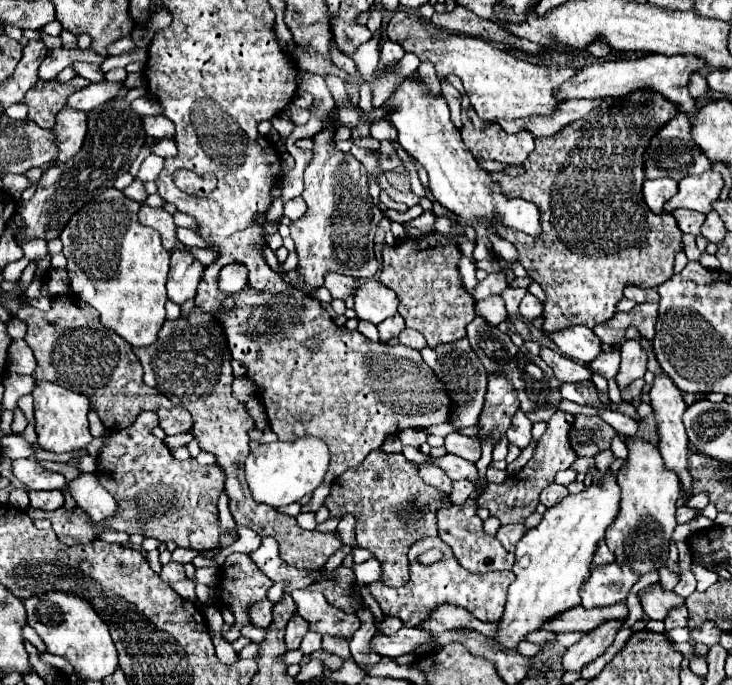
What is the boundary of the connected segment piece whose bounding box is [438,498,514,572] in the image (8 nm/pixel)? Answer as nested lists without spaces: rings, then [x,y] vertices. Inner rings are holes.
[[[474,498],[466,500],[466,504],[462,506],[444,506],[438,510],[438,536],[454,550],[454,556],[458,558],[458,562],[470,570],[470,572],[490,572],[490,570],[510,570],[514,564],[514,554],[504,550],[502,544],[498,542],[498,538],[490,536],[484,526],[482,520],[476,514],[478,508],[474,508]],[[476,516],[476,524],[472,524],[472,518]]]

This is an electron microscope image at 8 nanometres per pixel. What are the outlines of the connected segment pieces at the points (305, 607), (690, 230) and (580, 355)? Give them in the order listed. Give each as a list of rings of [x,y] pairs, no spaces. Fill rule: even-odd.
[[[296,590],[292,598],[298,606],[298,614],[306,618],[310,630],[314,632],[350,640],[352,634],[360,628],[360,620],[356,614],[342,614],[342,610],[326,602],[322,592]]]
[[[674,210],[672,216],[676,218],[680,230],[684,234],[694,234],[694,236],[700,236],[700,226],[704,222],[704,214],[698,214],[698,212],[692,212],[692,210]]]
[[[570,326],[568,330],[544,332],[560,350],[560,354],[578,360],[592,362],[600,354],[600,340],[594,338],[594,332],[586,326]]]

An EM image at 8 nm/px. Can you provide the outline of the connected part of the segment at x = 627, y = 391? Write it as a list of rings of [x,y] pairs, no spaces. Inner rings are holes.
[[[638,378],[638,380],[630,382],[630,384],[622,390],[622,398],[626,398],[626,402],[632,402],[632,398],[642,392],[642,386],[644,386],[644,378]]]

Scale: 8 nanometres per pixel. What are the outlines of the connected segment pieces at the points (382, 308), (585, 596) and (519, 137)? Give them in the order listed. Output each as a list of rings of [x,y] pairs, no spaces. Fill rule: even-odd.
[[[372,278],[356,286],[354,310],[360,320],[380,324],[398,312],[398,298],[394,290],[382,286],[382,282]]]
[[[610,562],[606,566],[594,566],[580,590],[582,606],[596,608],[624,602],[630,588],[638,582],[638,578],[640,574],[634,574],[630,566],[622,566],[618,562]]]
[[[450,74],[446,78],[460,94],[462,94],[462,122],[464,122],[464,128],[462,128],[462,138],[464,138],[464,144],[466,148],[472,152],[474,158],[484,158],[484,160],[498,160],[502,164],[522,164],[528,154],[534,150],[534,138],[530,132],[518,132],[518,134],[506,134],[498,124],[494,122],[484,122],[476,116],[474,108],[470,106],[468,98],[466,98],[466,92],[462,88],[462,82],[458,76]]]

